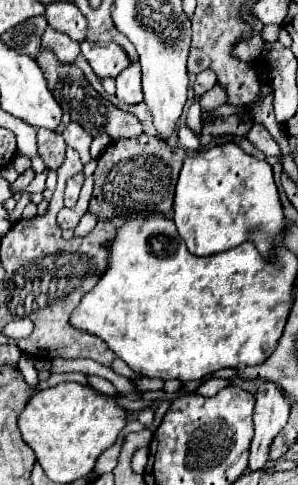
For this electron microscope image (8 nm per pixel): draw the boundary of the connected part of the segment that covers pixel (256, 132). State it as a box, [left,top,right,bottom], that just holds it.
[246,124,280,158]

